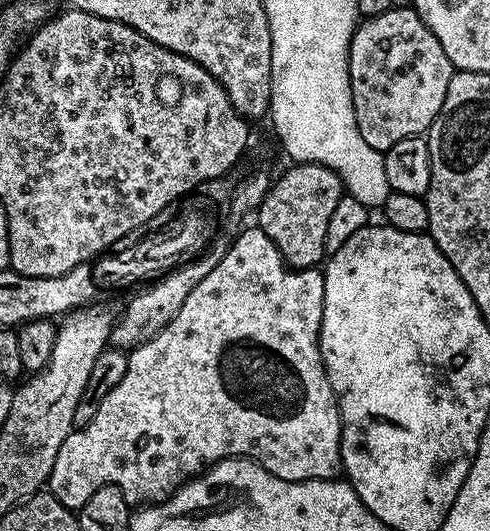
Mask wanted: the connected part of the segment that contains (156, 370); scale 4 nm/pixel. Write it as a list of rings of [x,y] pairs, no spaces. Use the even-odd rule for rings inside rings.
[[[258,226],[248,228],[228,249],[223,249],[218,266],[190,290],[186,302],[182,302],[182,310],[174,314],[174,318],[154,338],[150,338],[142,346],[128,352],[128,369],[122,377],[122,382],[102,398],[98,406],[98,414],[90,418],[84,428],[73,430],[66,442],[62,442],[62,450],[58,450],[58,458],[54,458],[54,470],[50,474],[46,488],[62,506],[79,510],[84,503],[104,484],[113,484],[122,490],[129,505],[147,506],[158,504],[168,499],[188,483],[194,476],[199,476],[206,468],[211,468],[219,460],[243,458],[261,464],[270,474],[283,480],[335,480],[341,475],[340,463],[340,435],[342,422],[340,421],[340,407],[336,401],[334,390],[330,386],[330,378],[324,369],[322,354],[320,353],[320,326],[322,324],[322,310],[324,309],[324,273],[319,267],[289,268],[282,258],[278,246],[266,238],[264,231]]]

